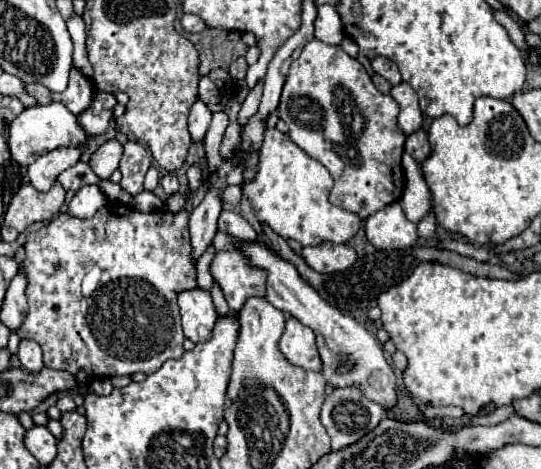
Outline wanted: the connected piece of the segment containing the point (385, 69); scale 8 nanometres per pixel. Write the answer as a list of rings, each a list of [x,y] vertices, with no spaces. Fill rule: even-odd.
[[[375,56],[375,58],[371,60],[371,66],[373,66],[373,70],[375,70],[377,74],[381,74],[383,78],[387,78],[393,86],[401,82],[399,68],[397,68],[397,64],[395,64],[393,60],[389,60],[389,58],[385,58],[385,56]]]

